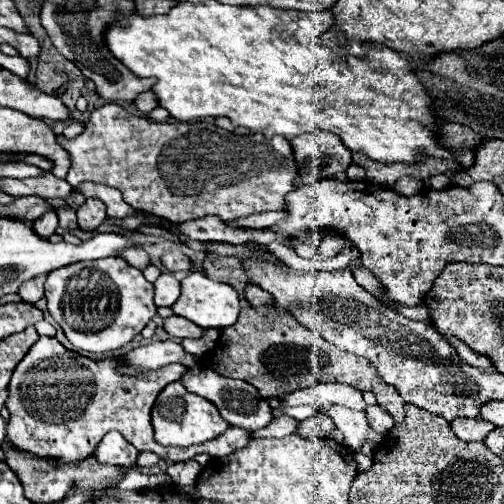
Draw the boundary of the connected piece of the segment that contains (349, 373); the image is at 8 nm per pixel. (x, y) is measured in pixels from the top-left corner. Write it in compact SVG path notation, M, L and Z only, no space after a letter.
M244 308L236 324L220 330L216 348L200 358L200 366L224 374L226 378L240 378L250 382L258 388L262 398L276 398L300 388L314 386L318 382L342 382L362 392L374 392L378 404L392 414L396 424L400 424L406 416L406 402L400 392L394 386L384 384L376 368L366 358L336 348L318 332L300 324L296 318L276 310Z

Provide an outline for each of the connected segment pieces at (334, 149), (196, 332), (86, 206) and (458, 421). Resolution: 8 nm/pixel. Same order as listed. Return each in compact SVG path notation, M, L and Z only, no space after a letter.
M312 132L296 136L292 142L296 162L300 164L300 176L296 186L306 186L324 178L332 178L338 172L346 172L352 164L350 150L330 132Z
M168 316L164 318L164 330L174 336L174 338L198 338L202 336L202 328L192 324L190 320L182 318L182 316Z
M88 198L80 208L78 208L78 226L80 230L96 230L104 218L106 218L106 206L98 198Z
M454 418L450 428L464 442L476 442L476 440L480 442L480 440L484 440L488 436L490 430L494 430L492 424L488 424L488 422L480 420L480 418L476 418L476 420L472 420L472 418Z

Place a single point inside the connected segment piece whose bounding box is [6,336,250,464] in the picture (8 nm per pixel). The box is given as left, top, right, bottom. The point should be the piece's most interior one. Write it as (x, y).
(61, 403)

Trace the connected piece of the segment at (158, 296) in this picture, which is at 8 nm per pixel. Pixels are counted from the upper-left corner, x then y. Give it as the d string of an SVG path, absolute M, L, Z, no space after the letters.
M162 272L160 278L154 282L154 302L156 306L172 306L180 296L178 278L170 272Z

